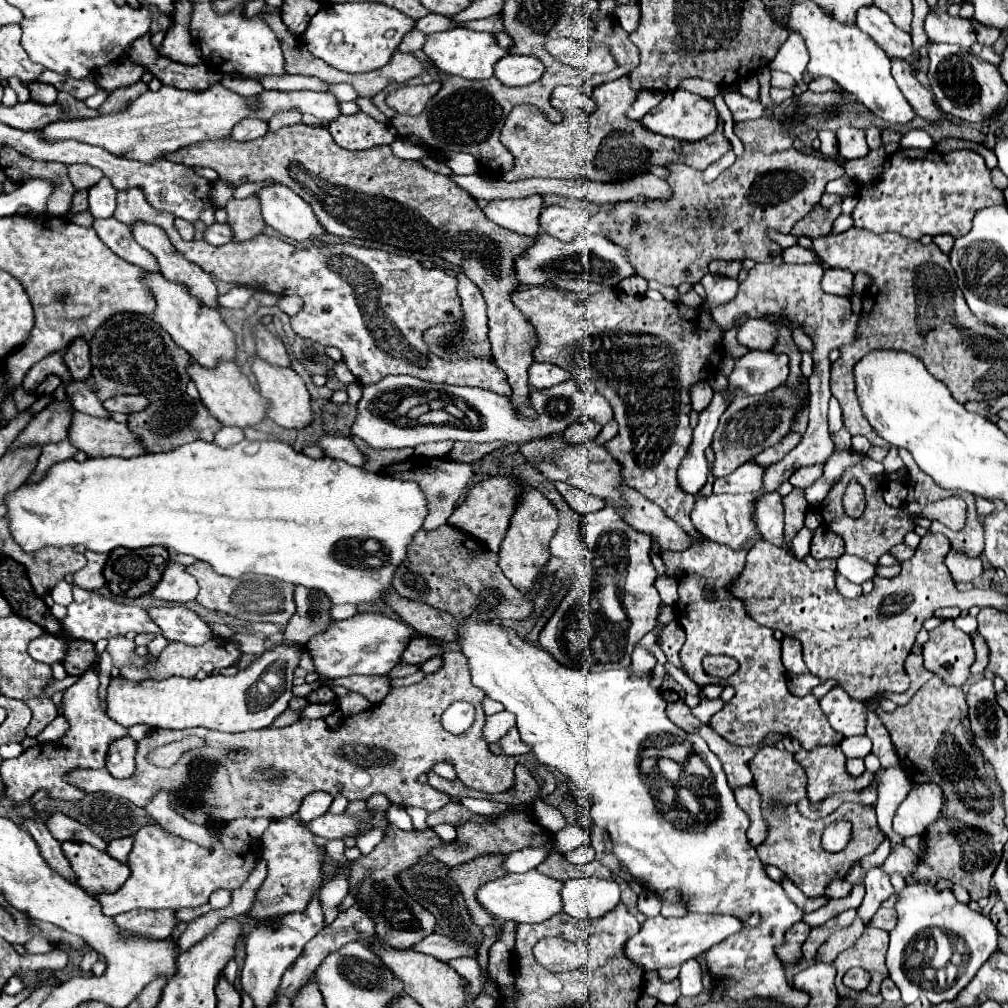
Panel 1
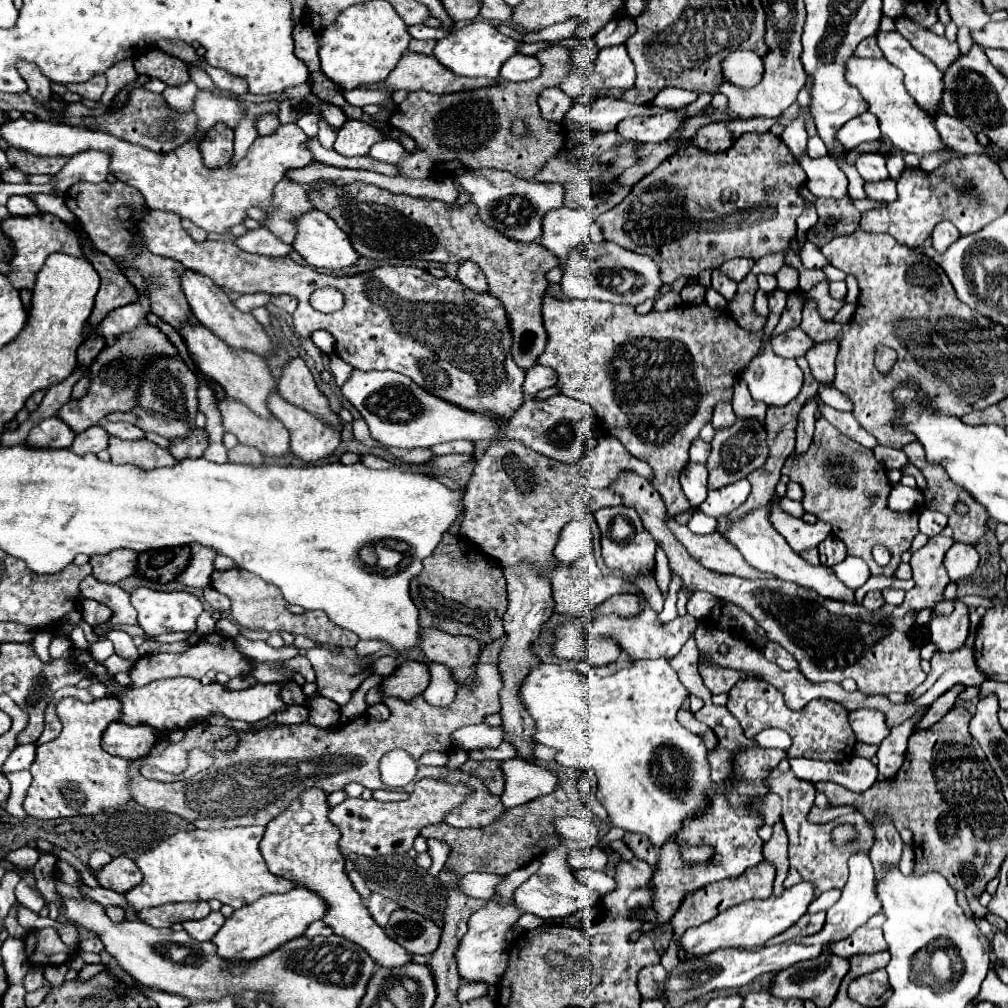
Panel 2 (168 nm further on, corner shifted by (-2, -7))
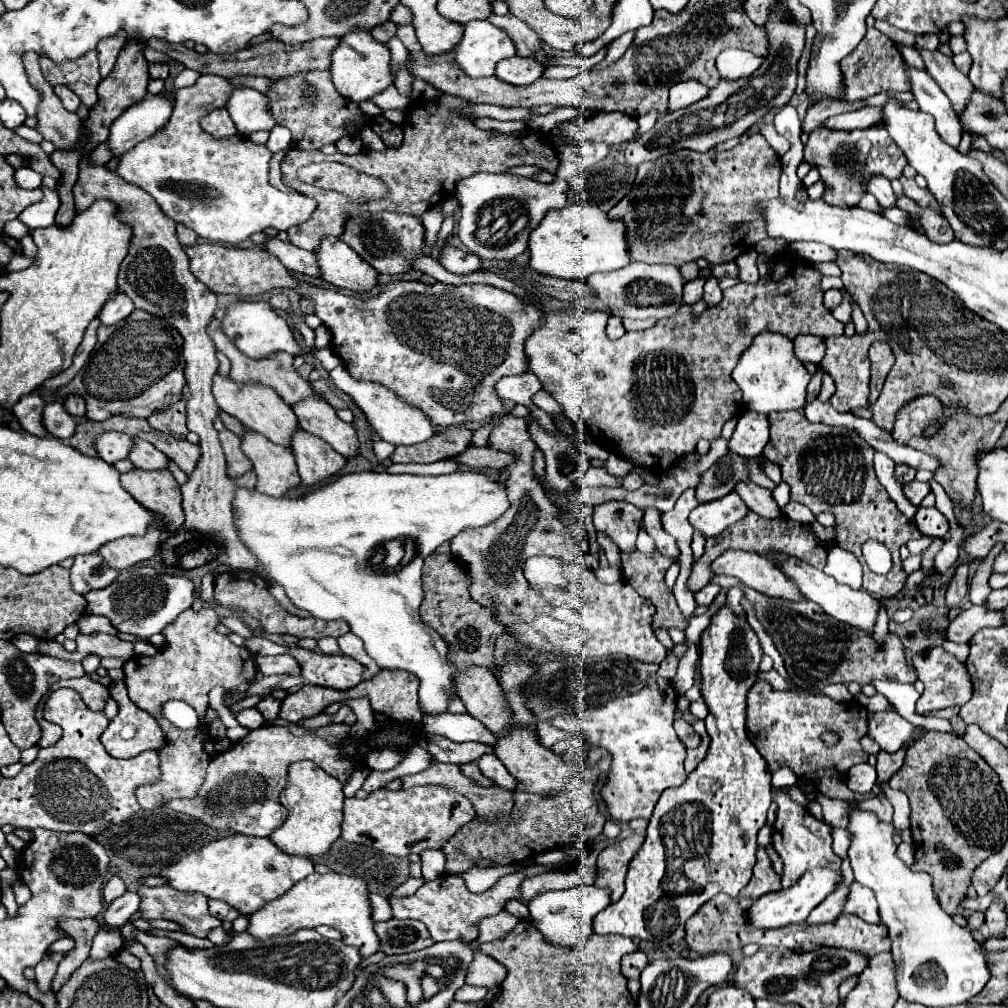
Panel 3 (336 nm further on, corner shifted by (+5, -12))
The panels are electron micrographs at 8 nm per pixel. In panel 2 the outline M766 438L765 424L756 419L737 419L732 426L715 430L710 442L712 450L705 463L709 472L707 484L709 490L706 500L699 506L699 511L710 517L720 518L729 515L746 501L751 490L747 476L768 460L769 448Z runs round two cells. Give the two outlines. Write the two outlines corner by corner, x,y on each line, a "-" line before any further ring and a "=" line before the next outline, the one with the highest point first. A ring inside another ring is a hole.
737,419
736,423
727,428
715,430
711,439
711,451
707,458
709,490
716,490
747,478
755,469
764,465
768,460
769,448
766,442
767,431
763,421
756,419
=
748,478
739,479
720,489
708,490
706,500
700,504
699,511
713,518
729,515
746,501
750,490
751,485

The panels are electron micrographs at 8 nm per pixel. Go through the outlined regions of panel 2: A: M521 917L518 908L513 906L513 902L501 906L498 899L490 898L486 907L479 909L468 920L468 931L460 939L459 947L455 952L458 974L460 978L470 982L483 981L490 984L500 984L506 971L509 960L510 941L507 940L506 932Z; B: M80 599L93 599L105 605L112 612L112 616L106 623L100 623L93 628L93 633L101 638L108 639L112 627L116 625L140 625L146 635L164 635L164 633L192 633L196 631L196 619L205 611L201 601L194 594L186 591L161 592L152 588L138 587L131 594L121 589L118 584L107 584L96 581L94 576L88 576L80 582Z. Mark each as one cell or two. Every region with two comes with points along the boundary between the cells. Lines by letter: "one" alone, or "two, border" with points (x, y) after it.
A: one
B: two, border (130, 594), (129, 601), (136, 612), (136, 621), (139, 624)

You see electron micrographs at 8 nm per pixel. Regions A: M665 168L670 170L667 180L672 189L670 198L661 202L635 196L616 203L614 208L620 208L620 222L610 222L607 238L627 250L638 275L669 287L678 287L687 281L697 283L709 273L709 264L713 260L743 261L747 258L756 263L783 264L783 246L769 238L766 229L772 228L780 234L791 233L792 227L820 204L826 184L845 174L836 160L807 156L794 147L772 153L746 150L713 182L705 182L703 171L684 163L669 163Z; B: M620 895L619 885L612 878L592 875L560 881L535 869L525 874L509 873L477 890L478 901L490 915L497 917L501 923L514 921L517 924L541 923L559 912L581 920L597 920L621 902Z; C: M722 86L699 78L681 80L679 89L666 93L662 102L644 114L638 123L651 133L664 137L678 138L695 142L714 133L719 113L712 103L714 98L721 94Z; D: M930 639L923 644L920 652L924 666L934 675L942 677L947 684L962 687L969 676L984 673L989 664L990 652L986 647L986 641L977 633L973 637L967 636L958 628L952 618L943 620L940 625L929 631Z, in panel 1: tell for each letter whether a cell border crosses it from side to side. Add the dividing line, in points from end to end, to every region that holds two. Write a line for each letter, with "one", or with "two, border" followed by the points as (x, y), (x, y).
A: one
B: two, border (563, 881), (559, 890), (562, 902), (561, 909), (563, 911)
C: two, border (679, 89), (682, 88), (696, 92), (712, 100)
D: two, border (972, 637), (974, 658), (969, 665), (969, 672), (971, 674)

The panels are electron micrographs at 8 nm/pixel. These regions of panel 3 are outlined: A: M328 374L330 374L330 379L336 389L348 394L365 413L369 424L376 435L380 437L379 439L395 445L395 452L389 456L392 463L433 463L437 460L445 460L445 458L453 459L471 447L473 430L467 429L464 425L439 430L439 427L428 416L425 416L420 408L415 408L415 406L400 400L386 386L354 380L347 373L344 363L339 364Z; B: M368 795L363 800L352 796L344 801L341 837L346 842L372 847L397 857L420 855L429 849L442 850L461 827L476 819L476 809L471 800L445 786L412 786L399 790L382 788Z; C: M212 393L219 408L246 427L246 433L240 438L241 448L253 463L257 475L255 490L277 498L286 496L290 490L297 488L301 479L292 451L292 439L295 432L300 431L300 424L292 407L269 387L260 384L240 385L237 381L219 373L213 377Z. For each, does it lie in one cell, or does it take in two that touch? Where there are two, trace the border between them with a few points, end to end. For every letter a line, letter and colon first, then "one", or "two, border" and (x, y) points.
A: two, border (438, 429), (435, 434), (423, 441), (395, 445)
B: one
C: two, border (246, 429), (261, 433), (274, 443), (291, 450)

